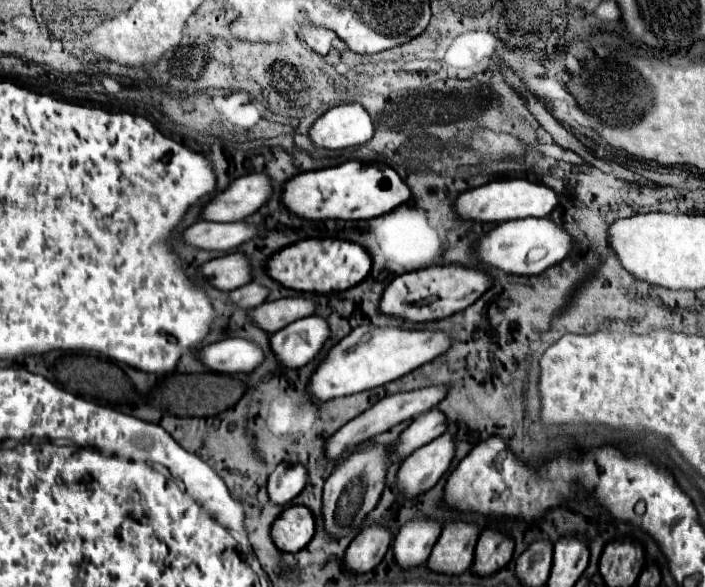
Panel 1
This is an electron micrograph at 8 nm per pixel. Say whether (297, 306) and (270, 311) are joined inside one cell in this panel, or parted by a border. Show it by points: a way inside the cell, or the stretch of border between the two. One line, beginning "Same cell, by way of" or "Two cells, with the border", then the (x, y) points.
Same cell, by way of (285, 310)

